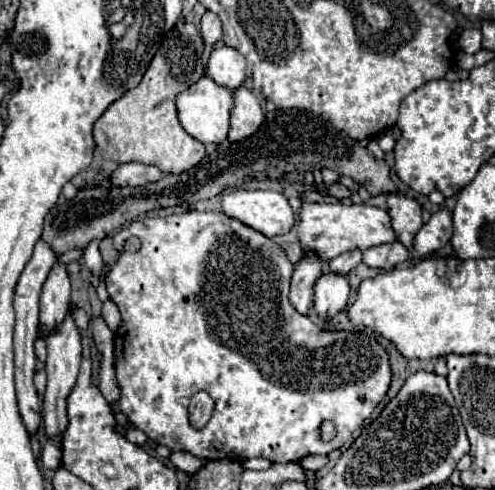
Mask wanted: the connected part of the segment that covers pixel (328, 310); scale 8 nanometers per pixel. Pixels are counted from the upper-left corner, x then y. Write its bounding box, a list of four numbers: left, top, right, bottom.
[314,273,350,319]

